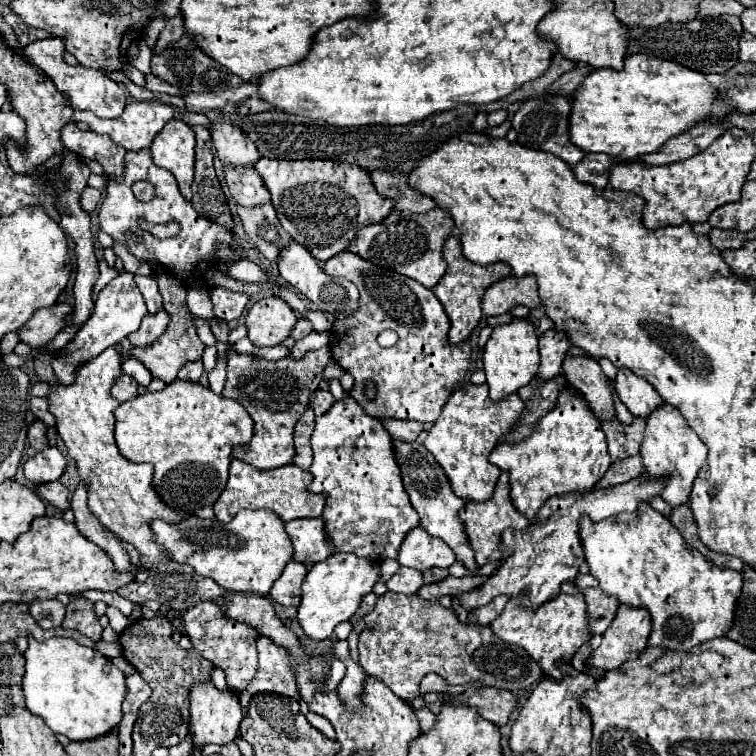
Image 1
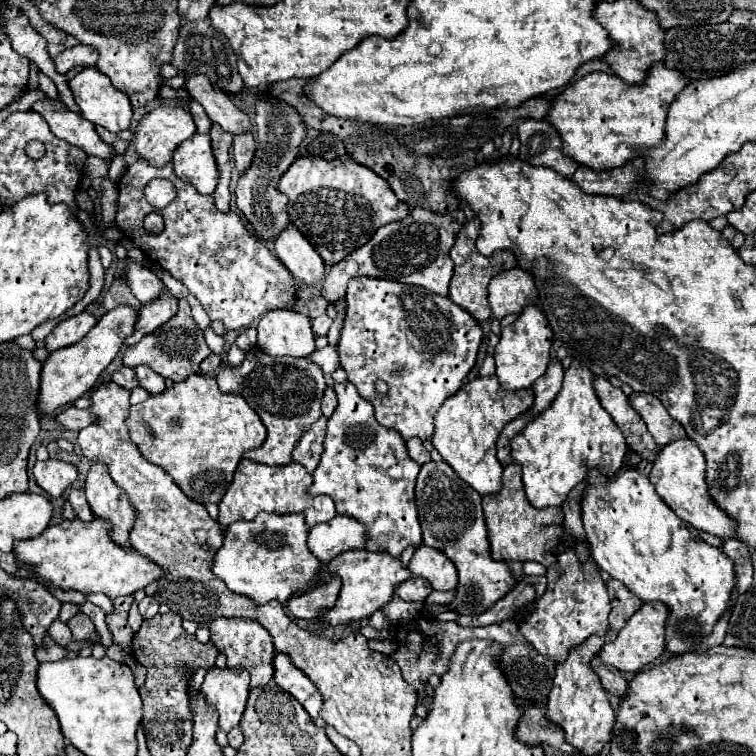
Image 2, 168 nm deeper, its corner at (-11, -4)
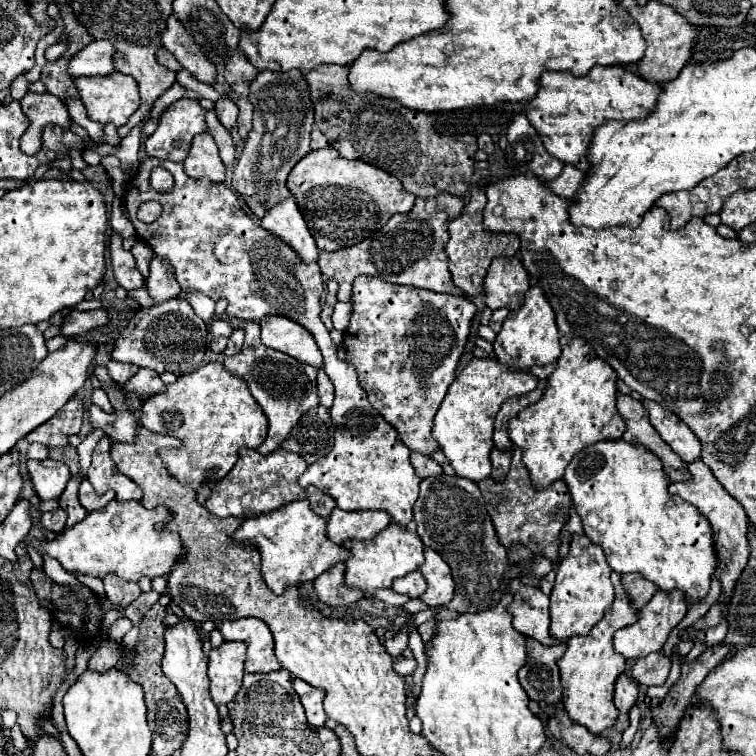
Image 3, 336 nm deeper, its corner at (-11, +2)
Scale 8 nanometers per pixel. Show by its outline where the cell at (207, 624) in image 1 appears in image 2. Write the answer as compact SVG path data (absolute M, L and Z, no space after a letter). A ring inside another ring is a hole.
M219 617L209 623L211 631L211 643L217 647L219 653L227 657L227 665L231 669L245 669L251 675L251 687L263 687L271 681L273 667L271 667L271 655L275 651L271 635L267 635L265 627L259 627L259 623L251 619L227 619Z

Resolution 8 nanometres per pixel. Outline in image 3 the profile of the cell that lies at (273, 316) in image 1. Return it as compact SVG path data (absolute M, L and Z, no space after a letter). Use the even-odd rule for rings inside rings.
M271 315L261 321L261 343L317 369L323 365L323 357L311 333L287 317Z

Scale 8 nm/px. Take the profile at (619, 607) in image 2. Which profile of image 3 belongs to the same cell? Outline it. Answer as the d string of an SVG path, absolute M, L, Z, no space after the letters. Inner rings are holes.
M627 573L627 575L623 575L623 587L631 595L631 601L633 601L635 609L643 609L647 605L647 601L657 591L657 587L651 581L647 581L645 577L641 577L639 573Z

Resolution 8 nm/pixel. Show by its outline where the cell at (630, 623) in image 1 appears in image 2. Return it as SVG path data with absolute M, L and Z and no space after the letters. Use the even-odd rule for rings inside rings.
M655 601L645 603L627 621L627 625L615 635L615 639L603 645L603 649L599 653L599 659L605 665L611 665L619 671L631 671L631 673L641 671L647 663L653 663L665 651L665 619L667 619L667 607L663 603L655 603Z

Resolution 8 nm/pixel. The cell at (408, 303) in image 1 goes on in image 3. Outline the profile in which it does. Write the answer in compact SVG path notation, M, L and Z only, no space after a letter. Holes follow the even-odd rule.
M361 275L353 283L353 315L345 331L343 347L347 353L347 363L351 363L359 375L359 385L365 389L369 403L391 423L401 441L415 453L431 457L441 447L433 439L433 417L455 379L457 361L469 337L471 319L475 315L475 305L467 297L455 297L447 293L423 291L415 287L391 285L379 277Z

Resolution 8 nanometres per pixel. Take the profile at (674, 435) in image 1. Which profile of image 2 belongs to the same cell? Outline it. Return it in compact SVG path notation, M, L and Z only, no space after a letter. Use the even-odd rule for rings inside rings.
M689 437L677 439L661 447L657 453L657 459L653 463L653 471L649 475L651 483L655 485L655 491L661 495L661 499L681 517L685 523L693 525L695 529L707 531L715 537L733 537L735 535L735 523L727 517L725 511L721 511L713 499L707 493L705 485L705 455L697 447L697 443Z

